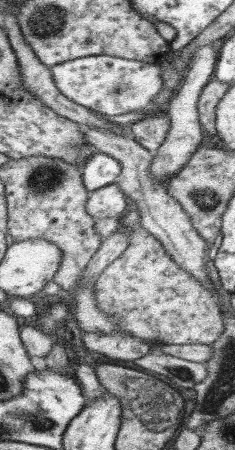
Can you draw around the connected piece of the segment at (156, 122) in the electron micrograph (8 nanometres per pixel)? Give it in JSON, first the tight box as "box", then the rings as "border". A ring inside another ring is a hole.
{"box":[128,107,170,152],"border":[[[166,107],[158,111],[157,115],[128,126],[130,137],[150,152],[157,151],[163,145],[168,128],[170,128],[170,115]]]}

